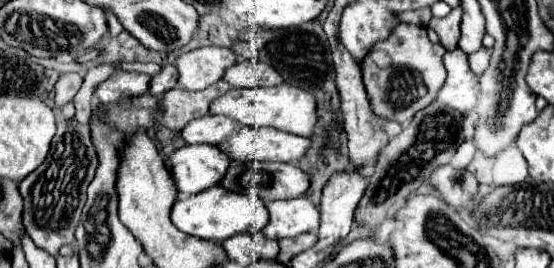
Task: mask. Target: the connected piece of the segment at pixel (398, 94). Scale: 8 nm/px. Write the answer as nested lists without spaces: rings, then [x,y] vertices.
[[[400,23],[392,29],[388,39],[372,45],[368,55],[362,59],[362,81],[370,97],[370,105],[378,117],[396,119],[402,125],[412,121],[412,115],[430,105],[446,79],[442,65],[442,45],[430,43],[426,27]]]

